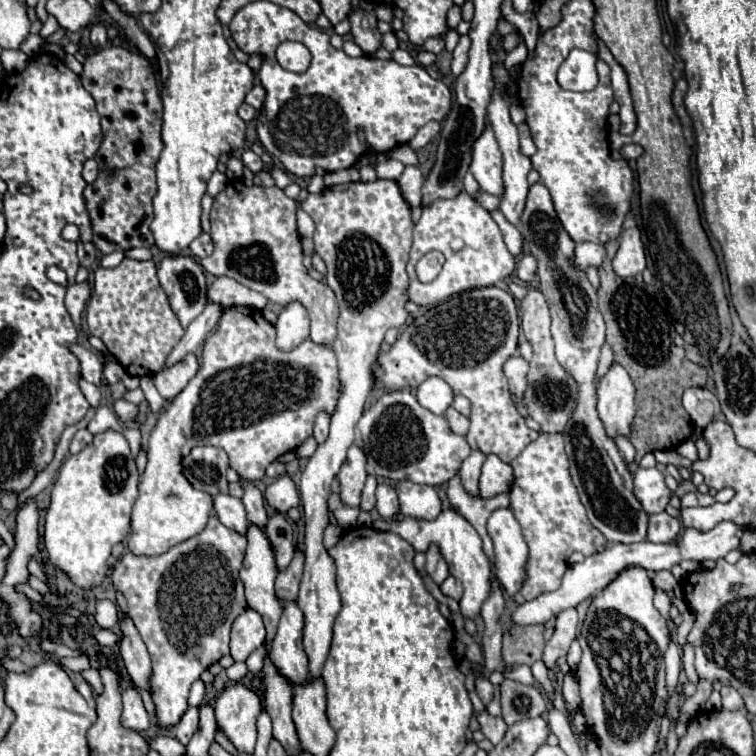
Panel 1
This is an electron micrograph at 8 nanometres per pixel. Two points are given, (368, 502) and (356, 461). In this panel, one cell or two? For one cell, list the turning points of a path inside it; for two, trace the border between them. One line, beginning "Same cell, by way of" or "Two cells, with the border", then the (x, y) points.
Two cells, with the border (359, 508), (362, 490), (364, 489), (368, 472)

